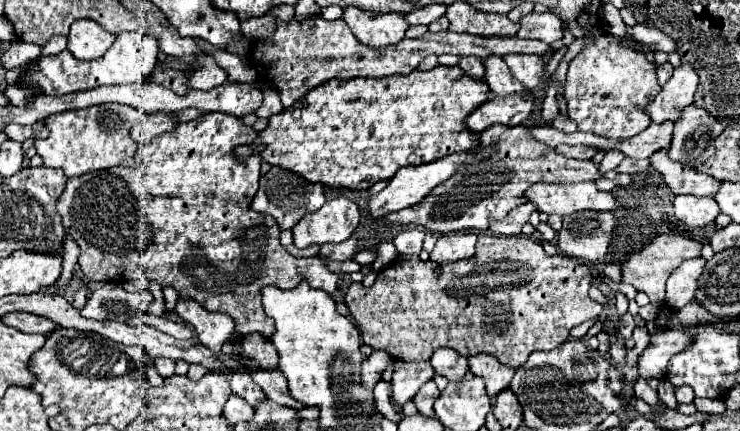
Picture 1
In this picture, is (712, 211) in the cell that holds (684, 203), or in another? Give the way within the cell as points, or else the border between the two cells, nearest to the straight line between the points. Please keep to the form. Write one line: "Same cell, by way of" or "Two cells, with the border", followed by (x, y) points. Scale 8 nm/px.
Same cell, by way of (698, 206)

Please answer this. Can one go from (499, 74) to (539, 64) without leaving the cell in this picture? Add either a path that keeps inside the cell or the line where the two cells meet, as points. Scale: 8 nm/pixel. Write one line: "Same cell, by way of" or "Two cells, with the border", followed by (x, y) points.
Two cells, with the border (503, 57), (504, 62), (506, 62), (508, 68), (510, 69), (510, 72), (512, 73), (512, 76), (516, 80), (519, 80), (528, 90)

